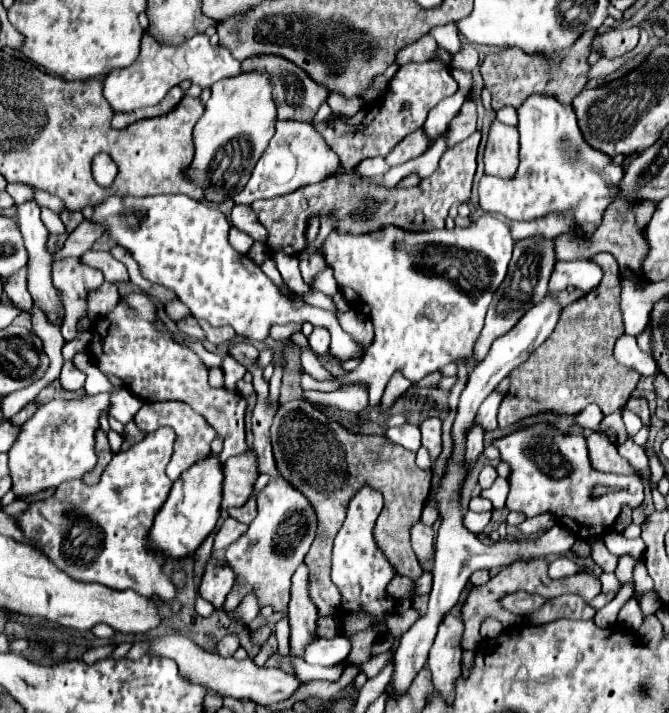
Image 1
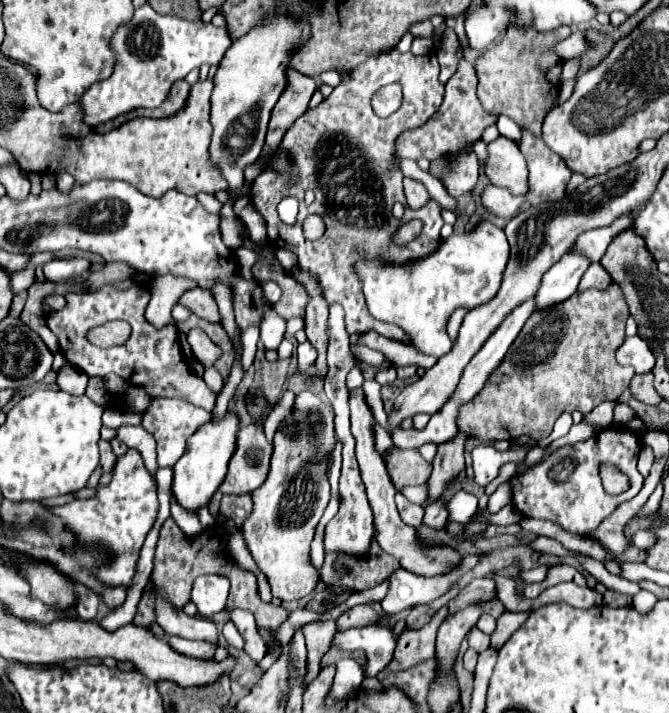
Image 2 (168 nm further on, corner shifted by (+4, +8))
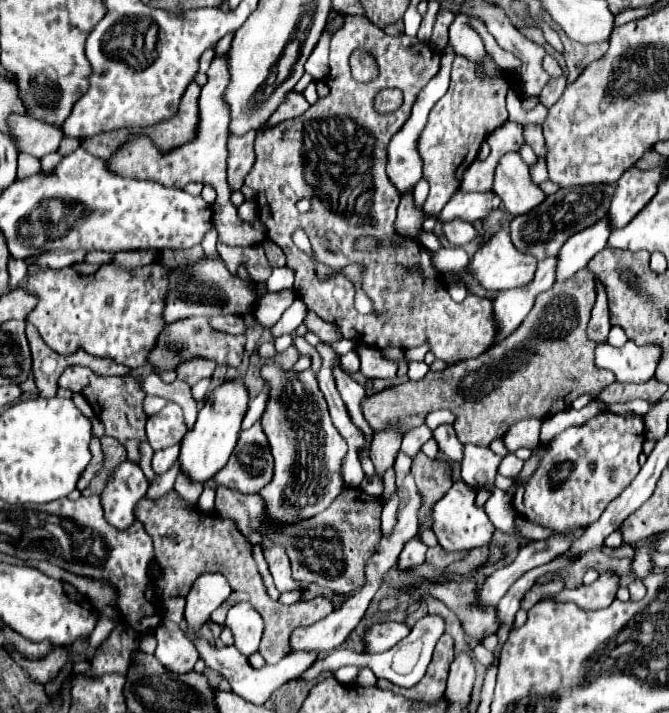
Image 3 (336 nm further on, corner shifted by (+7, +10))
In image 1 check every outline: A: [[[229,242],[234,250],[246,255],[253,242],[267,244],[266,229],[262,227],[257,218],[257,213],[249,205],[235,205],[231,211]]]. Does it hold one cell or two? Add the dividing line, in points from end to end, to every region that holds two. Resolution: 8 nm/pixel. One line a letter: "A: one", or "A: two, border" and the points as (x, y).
A: two, border (232, 226), (234, 225), (244, 231), (254, 241)

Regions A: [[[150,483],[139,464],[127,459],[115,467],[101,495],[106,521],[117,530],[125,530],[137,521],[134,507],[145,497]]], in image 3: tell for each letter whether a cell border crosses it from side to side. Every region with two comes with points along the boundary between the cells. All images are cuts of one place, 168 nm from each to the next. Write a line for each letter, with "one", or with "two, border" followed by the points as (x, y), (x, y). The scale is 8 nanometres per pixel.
A: one

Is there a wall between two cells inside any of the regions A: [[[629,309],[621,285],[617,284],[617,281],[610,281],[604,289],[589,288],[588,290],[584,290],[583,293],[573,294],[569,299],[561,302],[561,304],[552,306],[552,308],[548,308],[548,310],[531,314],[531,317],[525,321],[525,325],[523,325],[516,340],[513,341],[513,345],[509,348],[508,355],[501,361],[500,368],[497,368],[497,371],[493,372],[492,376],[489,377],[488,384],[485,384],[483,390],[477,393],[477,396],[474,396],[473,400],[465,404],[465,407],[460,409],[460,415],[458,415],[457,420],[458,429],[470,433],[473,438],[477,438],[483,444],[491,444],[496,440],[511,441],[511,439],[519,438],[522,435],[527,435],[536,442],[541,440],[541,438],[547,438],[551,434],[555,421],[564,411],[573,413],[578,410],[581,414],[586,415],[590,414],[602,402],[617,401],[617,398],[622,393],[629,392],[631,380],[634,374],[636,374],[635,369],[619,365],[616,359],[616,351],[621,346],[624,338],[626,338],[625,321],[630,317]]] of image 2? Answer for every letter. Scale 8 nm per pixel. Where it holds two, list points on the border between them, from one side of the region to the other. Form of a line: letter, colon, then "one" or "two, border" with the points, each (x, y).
A: one

